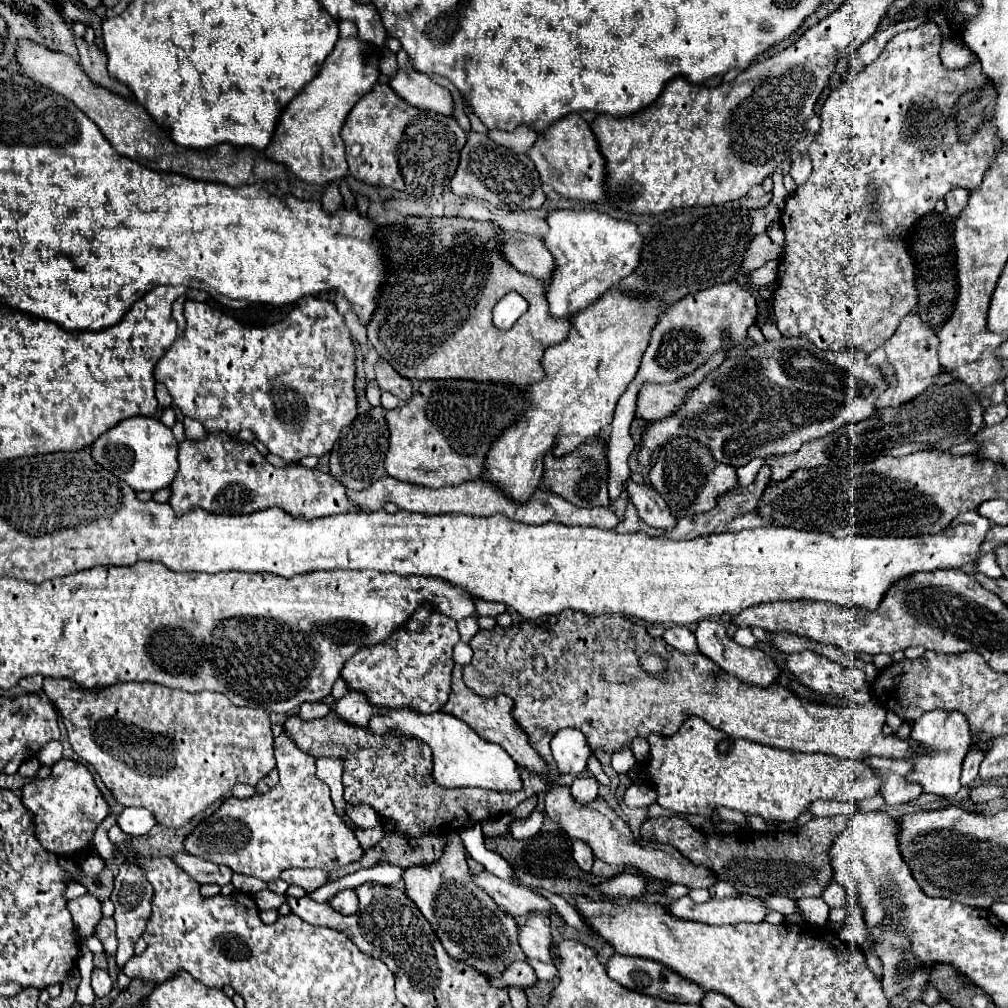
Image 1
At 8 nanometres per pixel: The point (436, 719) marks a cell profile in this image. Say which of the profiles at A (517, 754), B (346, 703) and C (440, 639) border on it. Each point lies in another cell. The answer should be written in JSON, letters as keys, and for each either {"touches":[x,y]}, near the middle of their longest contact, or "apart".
{"A":{"touches":[481,737]},"B":{"touches":[376,716]},"C":{"touches":[415,710]}}

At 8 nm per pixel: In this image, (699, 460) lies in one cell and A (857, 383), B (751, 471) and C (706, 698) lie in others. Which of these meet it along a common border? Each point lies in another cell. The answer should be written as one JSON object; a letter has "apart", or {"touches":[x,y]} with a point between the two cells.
{"A":{"touches":[704,445]},"B":{"touches":[737,476]},"C":"apart"}

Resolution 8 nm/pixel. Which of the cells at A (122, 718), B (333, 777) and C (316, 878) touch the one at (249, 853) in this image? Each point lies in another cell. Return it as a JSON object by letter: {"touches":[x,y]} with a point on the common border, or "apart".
{"A":{"touches":[273,751]},"B":{"touches":[329,790]},"C":{"touches":[303,868]}}

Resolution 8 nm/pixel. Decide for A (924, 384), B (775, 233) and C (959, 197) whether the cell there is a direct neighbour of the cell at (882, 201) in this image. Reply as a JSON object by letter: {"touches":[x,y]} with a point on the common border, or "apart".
{"A":{"touches":[894,332]},"B":{"touches":[784,235]},"C":{"touches":[957,186]}}

